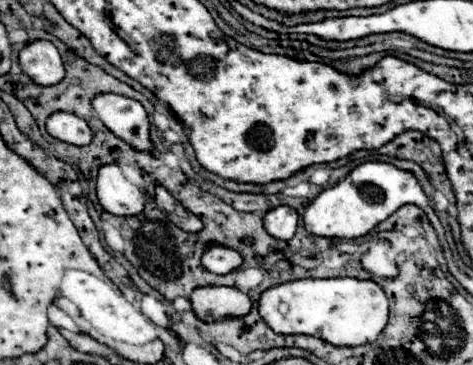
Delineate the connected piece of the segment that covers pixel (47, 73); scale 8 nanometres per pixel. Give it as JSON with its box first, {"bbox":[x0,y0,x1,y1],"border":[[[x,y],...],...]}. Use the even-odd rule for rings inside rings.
{"bbox":[19,40,65,86],"border":[[[35,40],[19,52],[21,70],[41,86],[53,86],[63,80],[65,68],[57,48],[47,40]]]}

